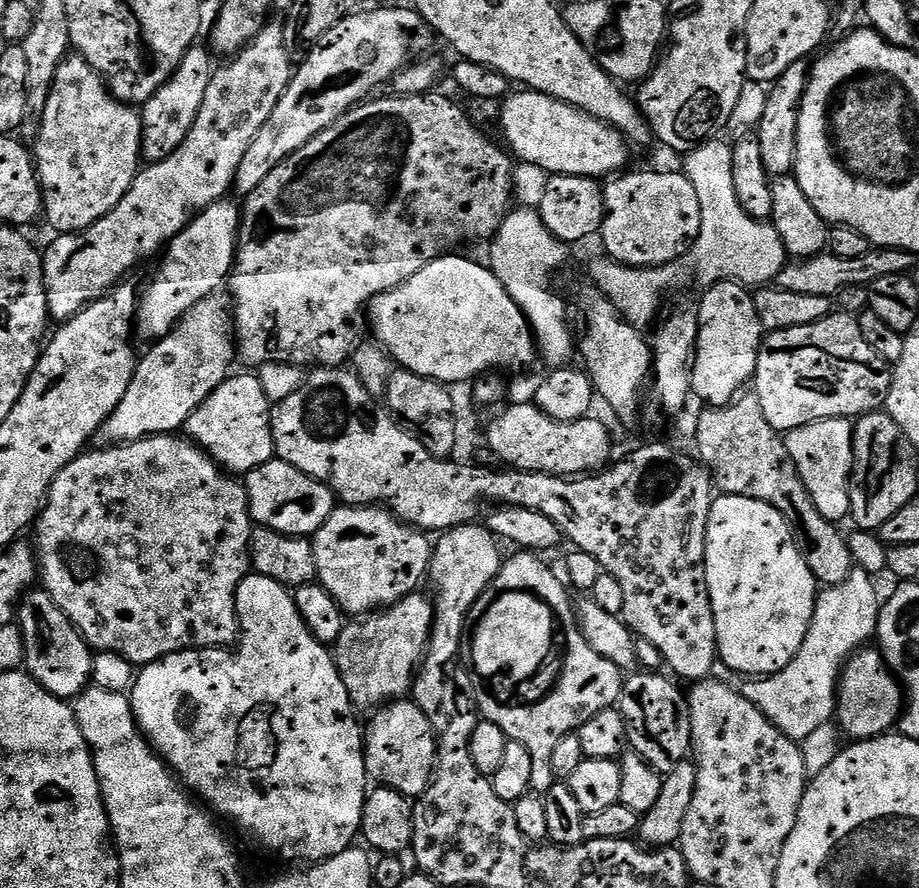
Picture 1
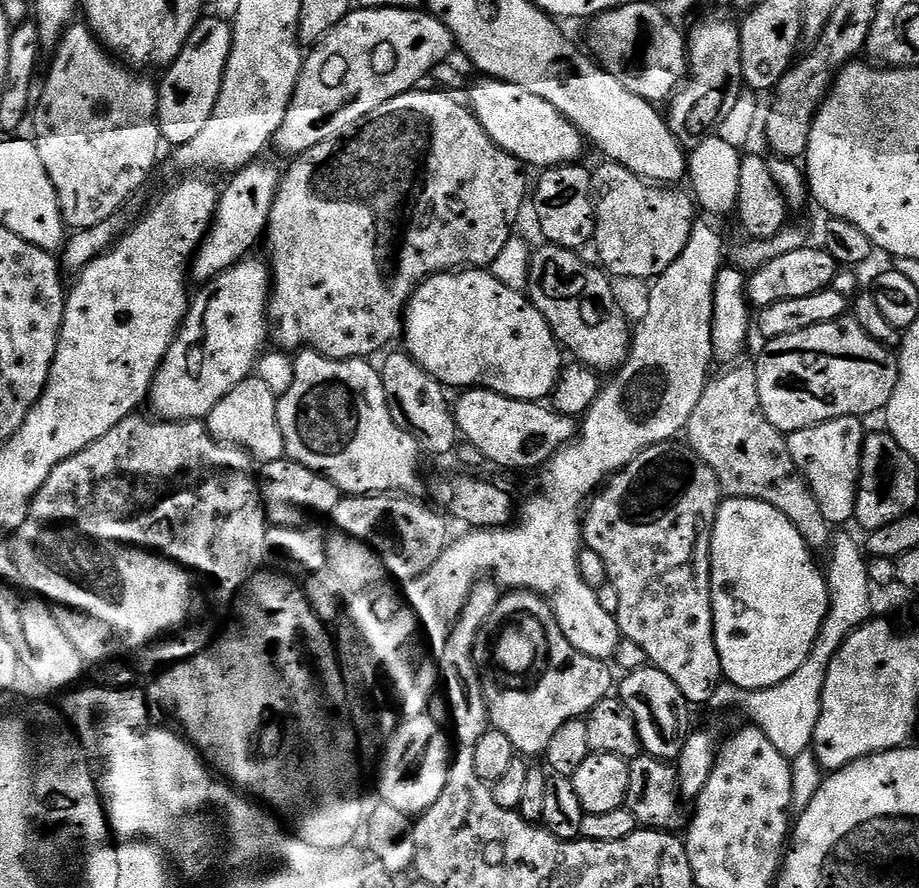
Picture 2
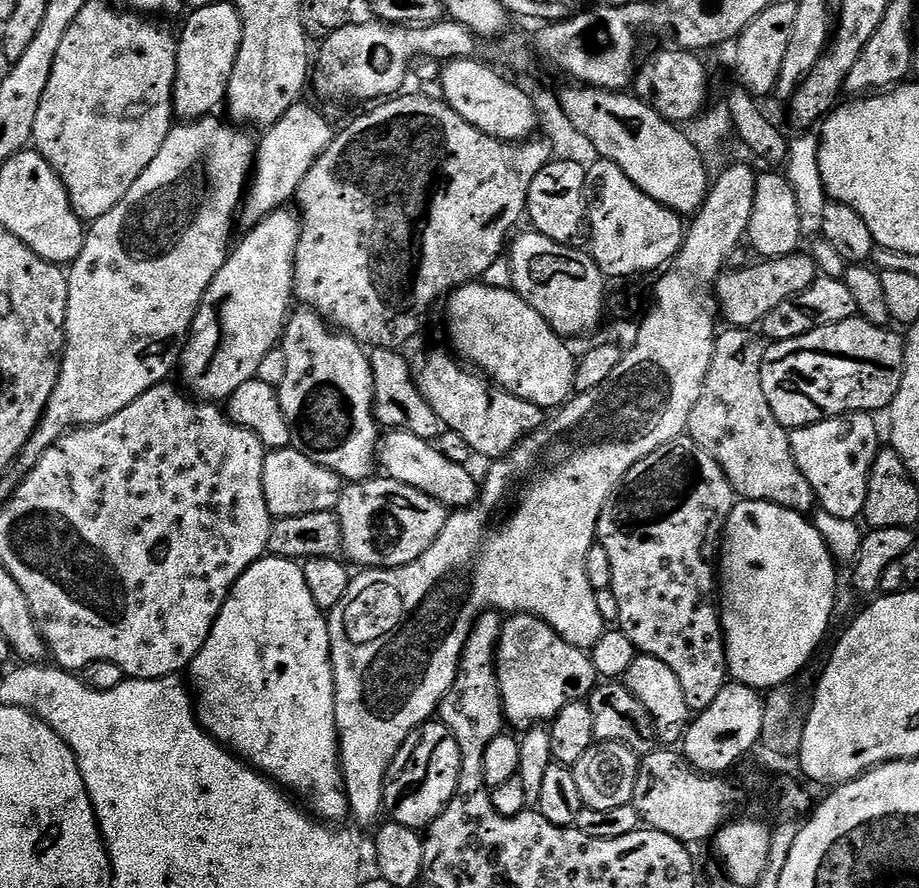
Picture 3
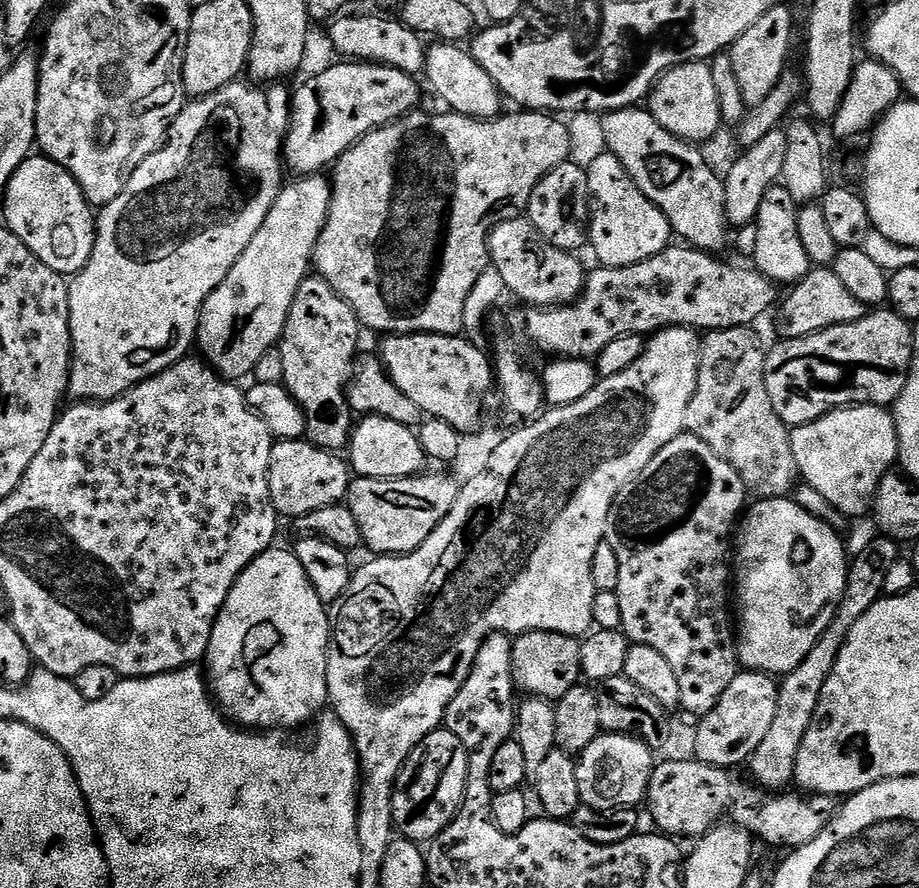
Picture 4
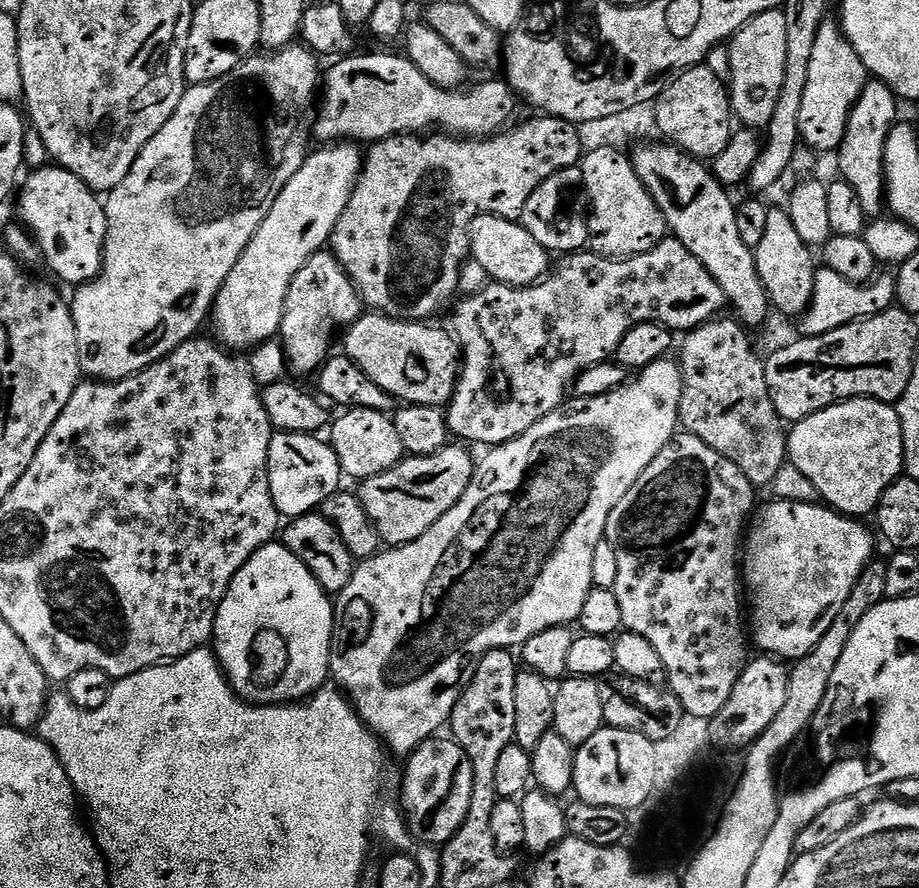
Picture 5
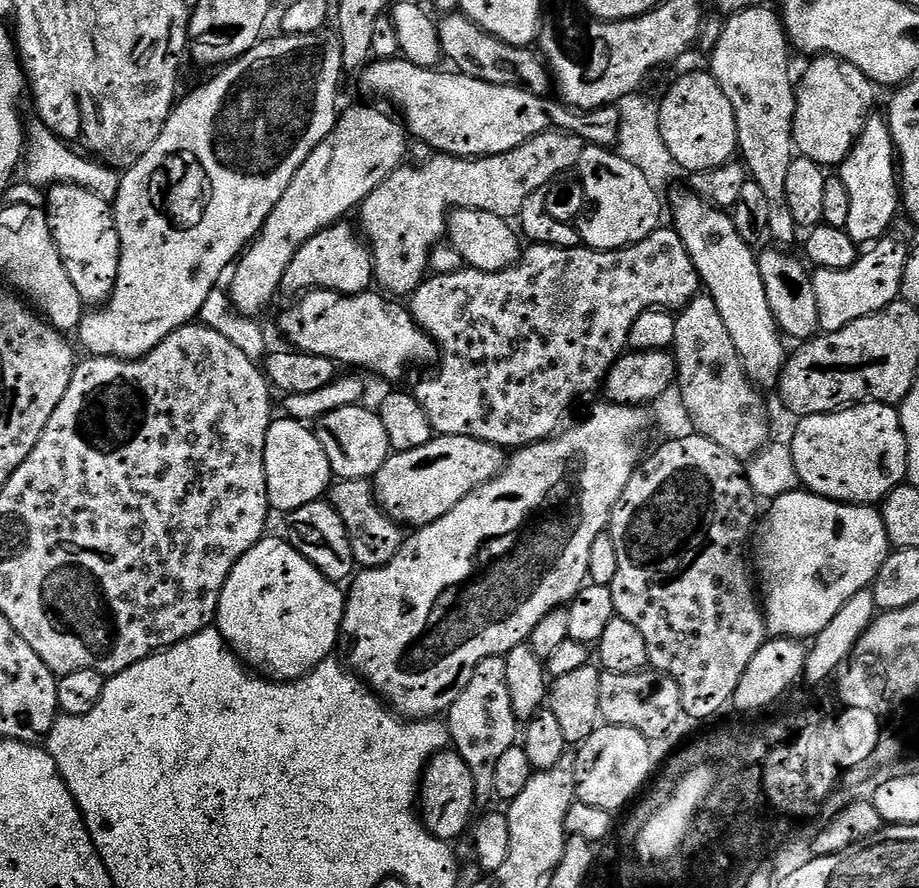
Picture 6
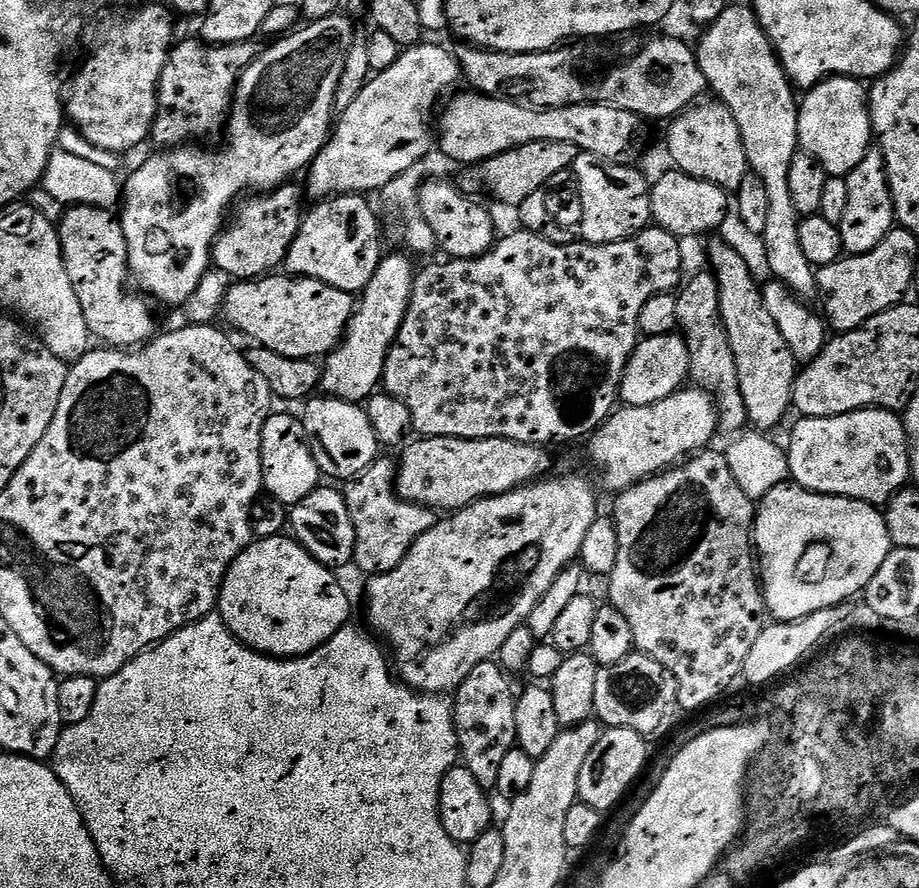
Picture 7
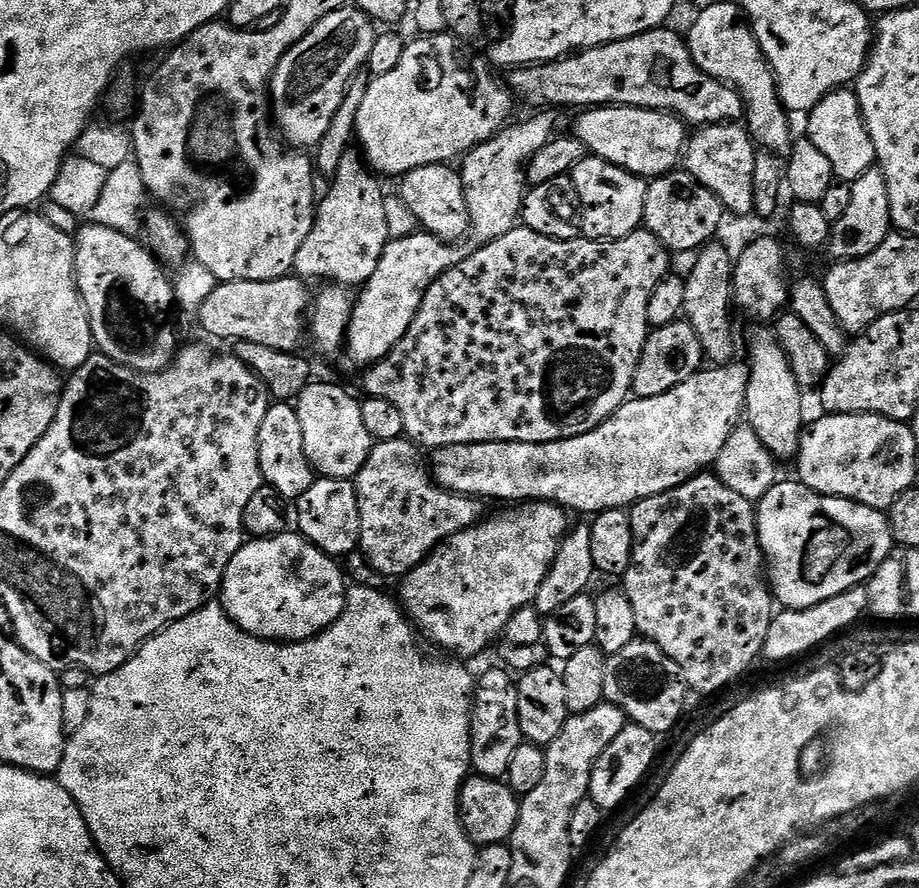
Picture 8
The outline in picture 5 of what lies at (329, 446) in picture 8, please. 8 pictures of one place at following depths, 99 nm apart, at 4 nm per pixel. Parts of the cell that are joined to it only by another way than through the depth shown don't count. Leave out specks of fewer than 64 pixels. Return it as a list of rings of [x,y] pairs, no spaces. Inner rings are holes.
[[[350,408],[339,413],[341,416],[331,421],[330,443],[340,463],[340,471],[345,477],[353,476],[356,482],[369,480],[372,476],[390,470],[405,459],[402,438],[396,429],[396,421],[387,412]]]

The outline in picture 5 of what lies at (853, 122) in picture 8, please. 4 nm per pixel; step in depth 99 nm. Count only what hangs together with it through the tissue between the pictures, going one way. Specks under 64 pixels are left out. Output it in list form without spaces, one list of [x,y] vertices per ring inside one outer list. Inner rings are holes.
[[[826,18],[818,30],[818,38],[814,38],[806,94],[802,94],[802,114],[798,114],[801,141],[816,152],[835,153],[846,134],[846,122],[869,79],[858,50],[850,46],[843,28],[835,19]]]

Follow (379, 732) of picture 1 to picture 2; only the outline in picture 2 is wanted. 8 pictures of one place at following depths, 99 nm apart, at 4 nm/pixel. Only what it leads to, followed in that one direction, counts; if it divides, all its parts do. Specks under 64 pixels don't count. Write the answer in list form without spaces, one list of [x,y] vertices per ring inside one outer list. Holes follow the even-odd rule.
[[[409,716],[403,720],[383,745],[384,757],[380,760],[380,773],[376,776],[376,788],[383,803],[395,806],[410,818],[430,810],[446,786],[448,768],[452,764],[450,737],[440,723],[431,716]]]

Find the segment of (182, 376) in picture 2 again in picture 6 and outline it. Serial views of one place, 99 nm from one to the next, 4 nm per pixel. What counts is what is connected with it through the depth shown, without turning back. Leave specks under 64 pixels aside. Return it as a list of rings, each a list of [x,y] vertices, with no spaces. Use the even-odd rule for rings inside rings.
[[[360,104],[357,108],[348,108],[339,113],[336,125],[331,134],[321,142],[318,147],[302,162],[302,166],[294,174],[290,186],[286,186],[286,194],[274,206],[270,218],[262,226],[256,239],[248,245],[246,251],[234,265],[232,276],[232,306],[237,312],[253,318],[259,317],[260,311],[275,298],[276,292],[281,291],[280,283],[286,274],[286,266],[290,266],[290,258],[301,246],[314,234],[318,234],[324,228],[343,221],[348,211],[359,209],[364,199],[378,187],[395,168],[405,163],[404,155],[408,152],[409,133],[405,125],[395,115],[387,116],[380,108],[371,108],[368,104]]]

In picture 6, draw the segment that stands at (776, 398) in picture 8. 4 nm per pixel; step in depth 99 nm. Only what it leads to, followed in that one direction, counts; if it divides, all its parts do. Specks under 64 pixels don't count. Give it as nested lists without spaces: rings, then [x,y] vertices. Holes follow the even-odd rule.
[[[691,190],[673,194],[672,220],[698,270],[703,291],[714,298],[714,306],[718,306],[718,314],[722,314],[722,322],[726,322],[726,328],[730,330],[734,350],[738,350],[746,374],[757,388],[775,389],[790,352],[784,349],[785,337],[766,299],[760,261],[753,245],[742,242],[738,230],[734,230],[731,215],[725,209],[703,200]]]

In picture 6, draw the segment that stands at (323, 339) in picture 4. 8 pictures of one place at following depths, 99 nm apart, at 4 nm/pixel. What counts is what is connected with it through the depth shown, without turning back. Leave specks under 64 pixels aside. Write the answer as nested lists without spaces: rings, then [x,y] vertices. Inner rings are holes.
[[[337,222],[314,234],[314,238],[305,242],[294,254],[294,258],[290,258],[290,266],[286,266],[286,274],[280,283],[281,289],[285,293],[288,291],[303,294],[314,288],[325,288],[331,292],[340,292],[343,296],[356,296],[360,292],[369,291],[374,284],[372,250],[368,247],[368,241],[363,235],[355,227],[353,228],[348,225],[348,222]]]

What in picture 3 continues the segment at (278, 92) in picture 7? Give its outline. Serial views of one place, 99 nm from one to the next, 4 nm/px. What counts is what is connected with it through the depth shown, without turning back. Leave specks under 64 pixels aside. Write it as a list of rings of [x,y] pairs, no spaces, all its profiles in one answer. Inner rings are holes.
[[[203,116],[195,122],[173,126],[154,162],[126,190],[126,198],[114,210],[106,210],[102,218],[91,221],[82,254],[67,269],[68,309],[58,382],[40,424],[20,452],[21,469],[33,468],[42,454],[73,428],[114,418],[134,398],[142,398],[146,390],[165,383],[171,377],[168,375],[177,371],[196,311],[210,282],[228,260],[233,243],[232,219],[237,219],[241,211],[256,159],[257,141],[251,140],[243,127],[218,117]]]

